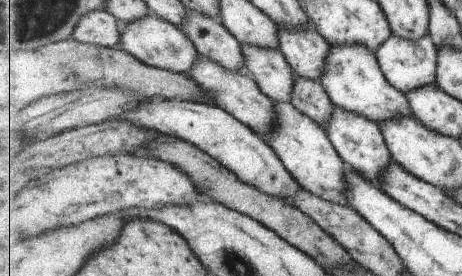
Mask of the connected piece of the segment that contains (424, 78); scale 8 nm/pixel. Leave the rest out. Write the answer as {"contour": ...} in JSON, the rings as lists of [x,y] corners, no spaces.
{"contour":[[[429,33],[427,36],[423,36],[419,42],[411,42],[411,40],[405,40],[405,38],[393,34],[387,42],[383,42],[377,55],[387,80],[404,93],[423,88],[423,86],[425,88],[427,86],[433,86],[433,88],[439,86],[439,82],[437,82],[438,48]]]}

